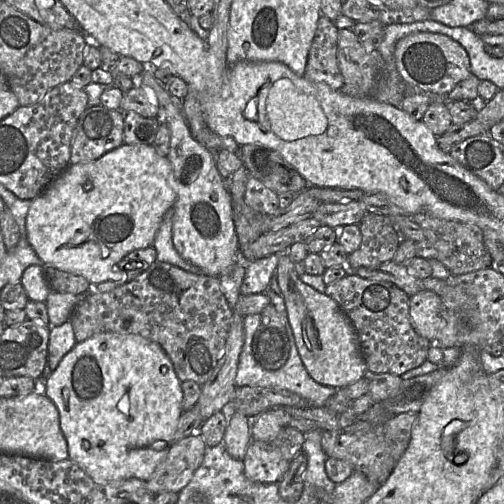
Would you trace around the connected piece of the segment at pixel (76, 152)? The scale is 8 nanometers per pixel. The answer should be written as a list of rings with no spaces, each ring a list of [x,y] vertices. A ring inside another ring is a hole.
[[[103,105],[87,107],[79,117],[71,140],[70,164],[89,163],[123,141],[124,114]]]

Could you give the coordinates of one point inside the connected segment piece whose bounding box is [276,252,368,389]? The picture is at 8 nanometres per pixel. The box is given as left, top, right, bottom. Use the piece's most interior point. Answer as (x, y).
(328, 344)

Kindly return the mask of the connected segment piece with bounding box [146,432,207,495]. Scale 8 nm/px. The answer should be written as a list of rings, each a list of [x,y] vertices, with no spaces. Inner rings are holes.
[[[199,432],[174,442],[151,478],[148,489],[158,495],[162,492],[180,493],[201,465],[206,444]]]

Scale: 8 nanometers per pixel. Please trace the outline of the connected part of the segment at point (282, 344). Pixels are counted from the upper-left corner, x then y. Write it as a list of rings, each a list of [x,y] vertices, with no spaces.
[[[272,303],[260,315],[261,323],[252,342],[253,354],[263,368],[277,370],[286,363],[290,353],[286,328]]]

